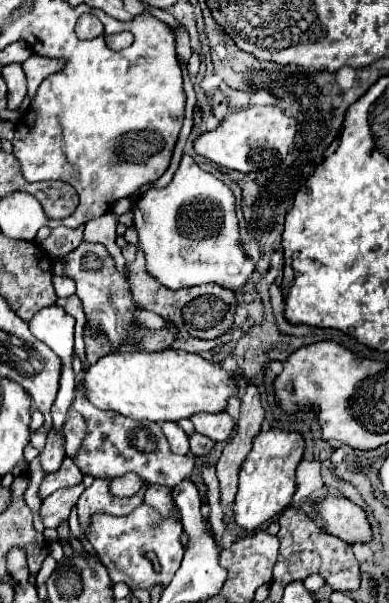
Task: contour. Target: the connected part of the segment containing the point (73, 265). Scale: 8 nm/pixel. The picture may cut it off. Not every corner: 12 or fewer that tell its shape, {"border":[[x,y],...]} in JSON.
{"border":[[104,245],[60,259],[76,281],[86,329],[112,347],[146,329],[130,285]]}

